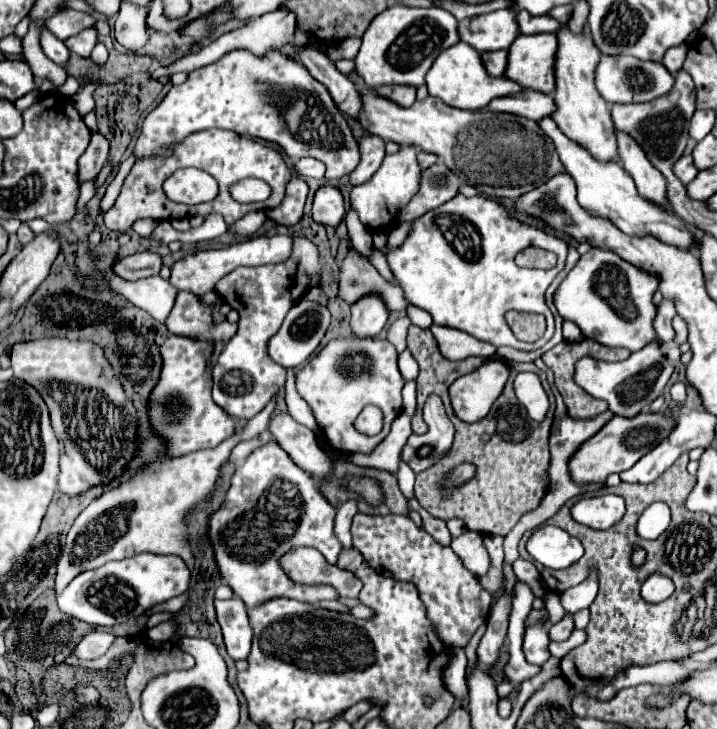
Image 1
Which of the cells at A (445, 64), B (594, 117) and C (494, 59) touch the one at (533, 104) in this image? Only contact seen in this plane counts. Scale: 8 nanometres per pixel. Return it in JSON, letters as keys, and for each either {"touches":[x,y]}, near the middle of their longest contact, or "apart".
{"A":{"touches":[503,96]},"B":{"touches":[554,105]},"C":"apart"}

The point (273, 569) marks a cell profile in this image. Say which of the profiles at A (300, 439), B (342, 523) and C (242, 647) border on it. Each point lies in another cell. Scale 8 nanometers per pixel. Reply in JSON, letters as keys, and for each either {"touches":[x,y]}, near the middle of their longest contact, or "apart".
{"A":{"touches":[293,459]},"B":{"touches":[334,532]},"C":{"touches":[242,601]}}

